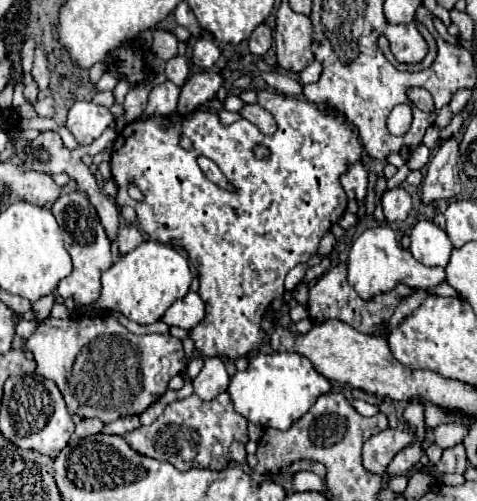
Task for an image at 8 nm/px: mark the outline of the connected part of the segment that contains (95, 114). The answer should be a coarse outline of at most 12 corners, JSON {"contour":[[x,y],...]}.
{"contour":[[78,101],[66,127],[80,145],[90,145],[112,123],[108,107]]}

